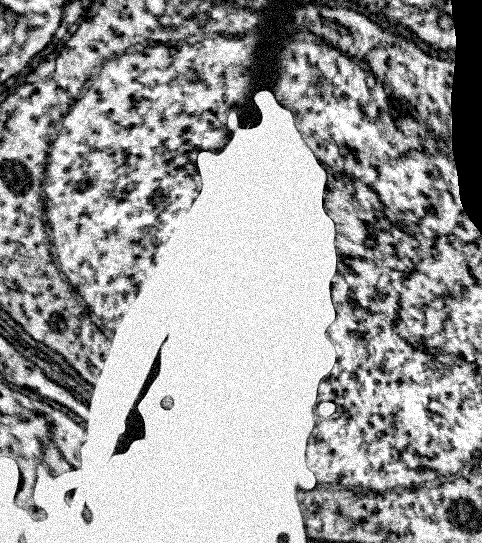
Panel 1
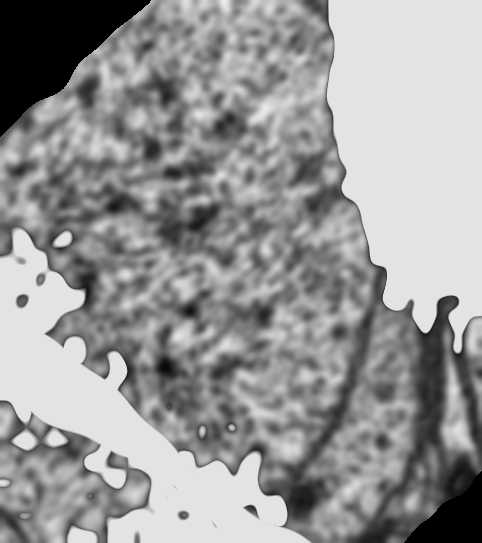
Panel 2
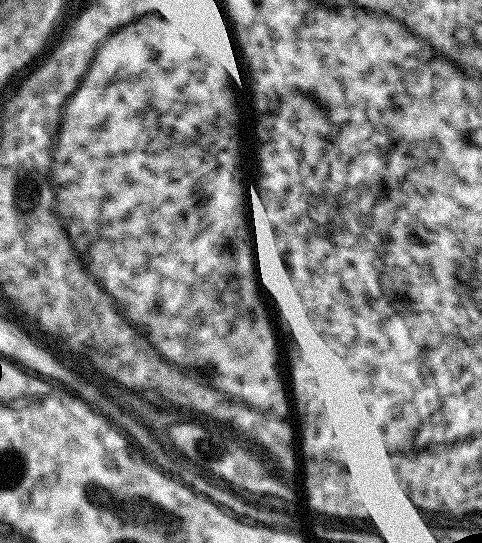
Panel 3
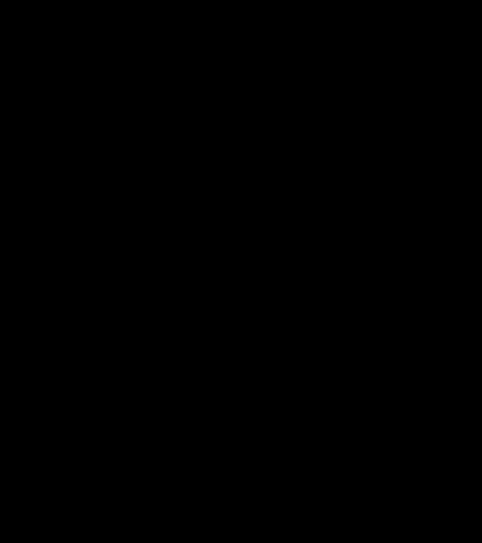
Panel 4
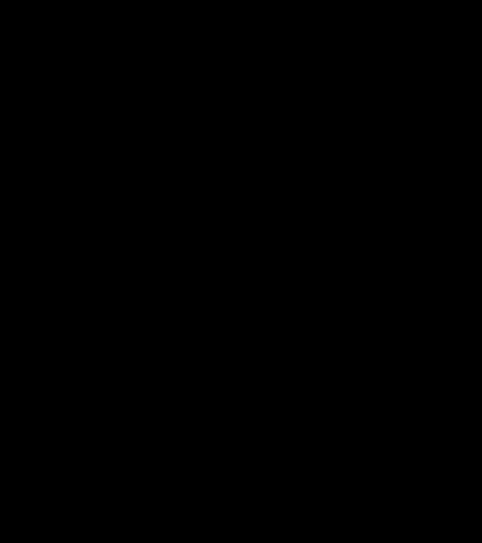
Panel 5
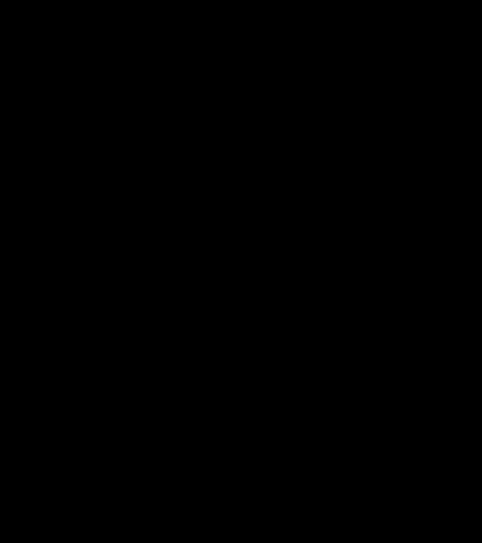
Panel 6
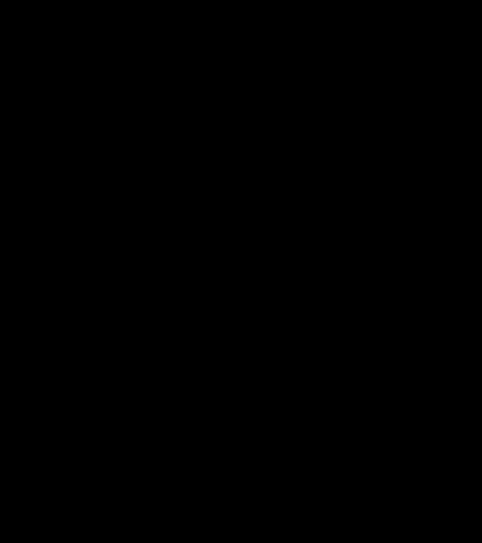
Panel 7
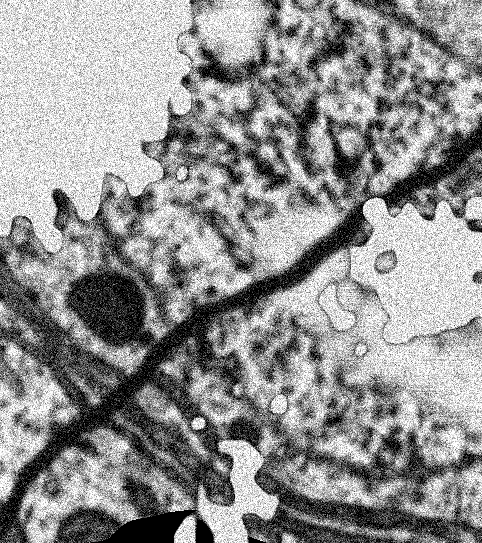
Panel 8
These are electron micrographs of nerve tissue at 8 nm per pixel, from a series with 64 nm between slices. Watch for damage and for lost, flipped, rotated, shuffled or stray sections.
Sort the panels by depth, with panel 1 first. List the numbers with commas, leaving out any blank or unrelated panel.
1, 2, 3, 8

